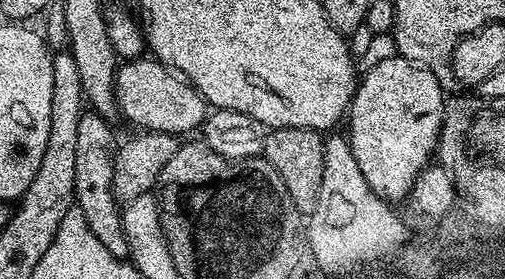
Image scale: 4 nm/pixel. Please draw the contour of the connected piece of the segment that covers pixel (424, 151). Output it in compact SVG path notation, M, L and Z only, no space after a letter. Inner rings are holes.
M399 56L382 60L382 64L374 64L374 68L363 71L346 114L346 137L354 152L354 160L358 160L358 168L362 168L362 176L366 176L366 184L370 184L378 197L396 204L411 195L412 187L425 166L429 165L436 141L440 139L446 101L444 90L445 87L434 76L434 72Z

